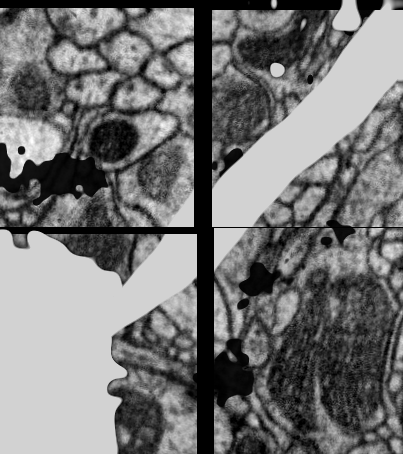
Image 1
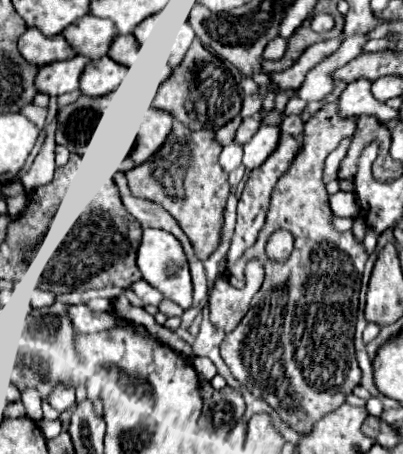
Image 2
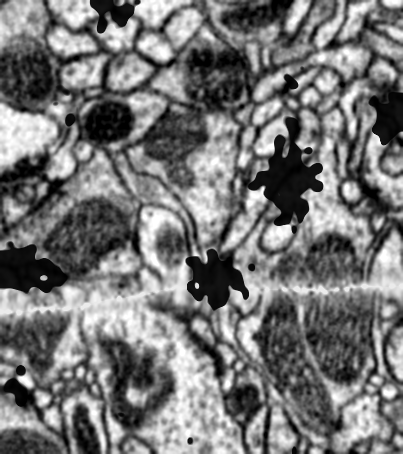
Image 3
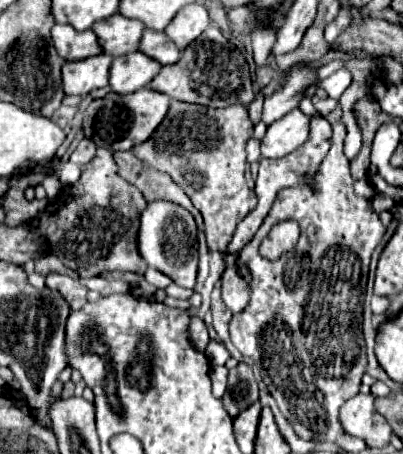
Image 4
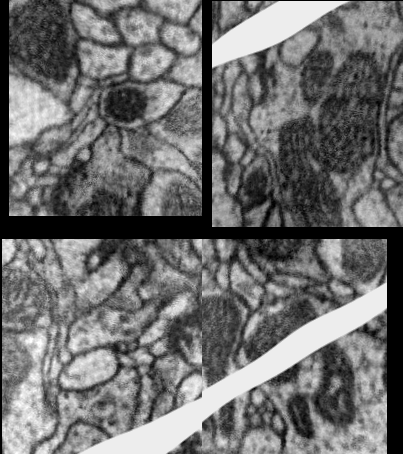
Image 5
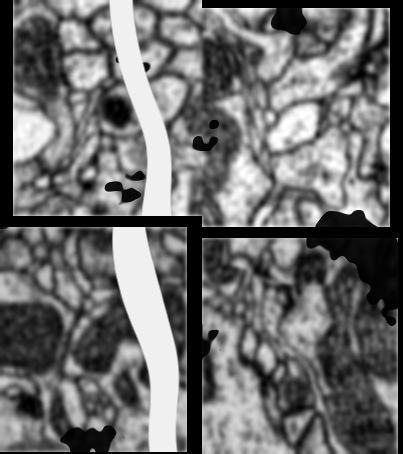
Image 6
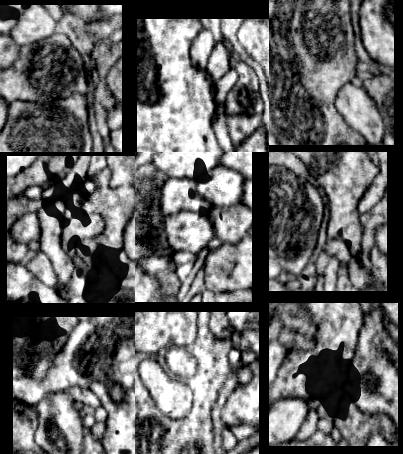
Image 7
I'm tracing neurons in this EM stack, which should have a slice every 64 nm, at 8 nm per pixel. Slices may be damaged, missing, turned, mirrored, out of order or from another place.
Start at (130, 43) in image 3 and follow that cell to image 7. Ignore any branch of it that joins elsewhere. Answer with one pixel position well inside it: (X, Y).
(222, 188)

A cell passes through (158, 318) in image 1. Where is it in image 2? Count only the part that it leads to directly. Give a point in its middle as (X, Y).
(150, 296)

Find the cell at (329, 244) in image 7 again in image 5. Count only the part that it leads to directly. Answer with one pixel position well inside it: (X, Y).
(250, 61)

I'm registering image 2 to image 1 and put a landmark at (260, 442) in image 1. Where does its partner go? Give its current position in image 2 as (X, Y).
(226, 404)

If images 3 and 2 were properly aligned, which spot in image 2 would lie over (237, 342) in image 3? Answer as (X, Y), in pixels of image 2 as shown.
(219, 356)

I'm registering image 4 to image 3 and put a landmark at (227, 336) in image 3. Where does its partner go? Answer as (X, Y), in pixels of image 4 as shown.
(219, 336)

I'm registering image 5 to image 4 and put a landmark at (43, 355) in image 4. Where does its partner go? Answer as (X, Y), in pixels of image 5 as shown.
(224, 358)

